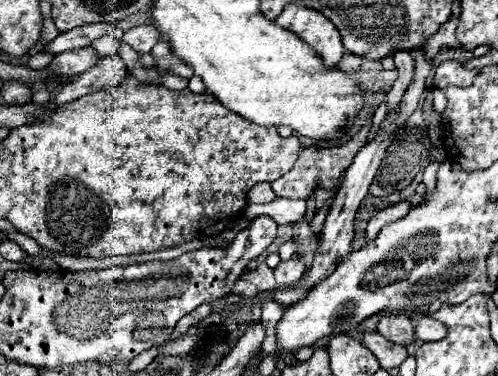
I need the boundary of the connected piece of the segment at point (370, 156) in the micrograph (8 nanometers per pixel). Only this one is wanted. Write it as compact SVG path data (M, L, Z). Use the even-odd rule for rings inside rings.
M422 49L412 51L412 57L414 57L414 61L416 61L414 81L412 81L412 85L408 87L408 91L404 93L404 101L402 101L398 113L394 113L392 117L386 117L386 119L384 119L384 123L382 123L382 127L380 127L376 139L374 139L372 143L364 145L364 147L358 151L358 155L354 157L354 163L352 163L350 169L346 171L344 181L342 181L342 185L338 187L338 193L336 193L332 205L328 207L328 215L326 215L324 229L322 229L322 239L318 241L318 249L316 249L316 255L314 255L314 259L312 259L312 265L310 265L306 277L300 279L300 281L296 281L296 283L292 283L292 285L276 286L272 291L268 291L268 297L274 299L276 303L280 303L282 307L288 309L288 307L296 305L296 301L304 299L306 293L310 291L310 287L312 287L312 285L318 285L318 283L324 281L328 275L332 275L332 271L338 267L338 263L352 251L350 245L352 245L352 239L354 239L354 215L356 215L356 211L358 211L362 199L368 195L368 187L372 185L372 179L374 179L374 175L376 175L376 171L378 171L378 167L380 167L380 161L384 159L386 149L388 149L388 145L392 143L394 131L398 131L398 129L406 123L406 119L414 113L414 109L416 109L416 105L418 105L418 101L420 101L420 97L422 97L422 93L424 93L424 89L426 89L426 77L428 77L430 71L432 71L432 61L424 57L424 51L422 51Z

